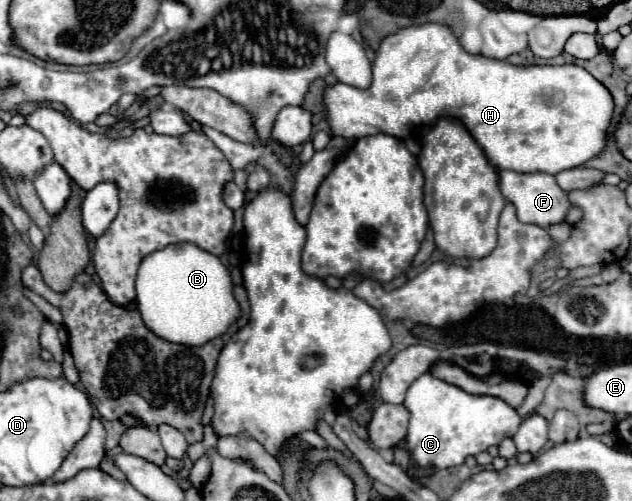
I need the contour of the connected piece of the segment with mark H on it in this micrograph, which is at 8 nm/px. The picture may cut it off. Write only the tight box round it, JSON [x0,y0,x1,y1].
[322,23,614,175]

